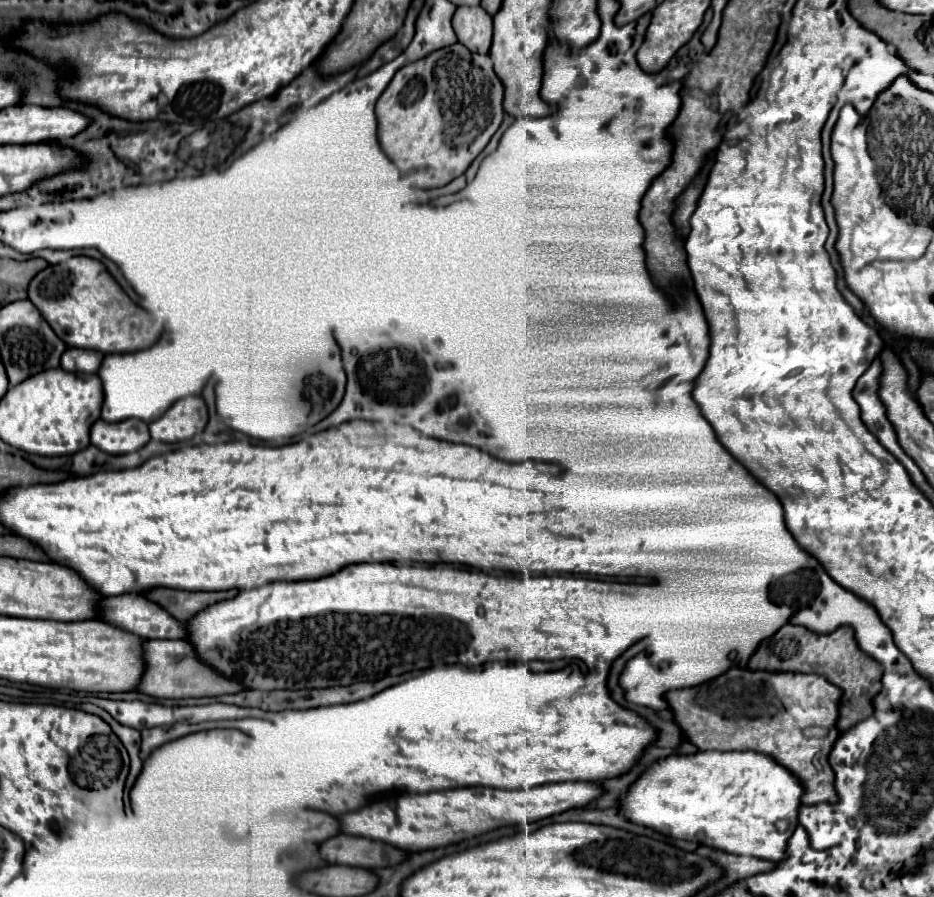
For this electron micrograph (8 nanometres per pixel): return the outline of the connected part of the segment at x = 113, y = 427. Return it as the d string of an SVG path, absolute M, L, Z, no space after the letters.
M138 418L122 422L94 422L90 430L90 444L108 454L128 454L136 452L150 440L148 424L138 422Z

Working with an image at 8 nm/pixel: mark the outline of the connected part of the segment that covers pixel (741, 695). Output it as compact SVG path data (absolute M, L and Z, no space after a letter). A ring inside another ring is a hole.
M730 668L728 672L724 672L714 680L708 680L700 686L674 690L668 692L666 696L678 702L684 700L684 710L696 710L696 712L702 710L702 716L710 718L706 720L706 746L708 746L708 728L712 728L712 732L716 730L716 746L714 746L714 736L710 736L712 740L710 750L718 750L718 726L720 726L720 752L754 750L766 754L784 768L788 768L794 776L798 776L804 788L802 804L820 804L820 802L834 804L838 796L834 790L834 772L828 764L828 754L832 750L834 740L838 738L836 718L838 718L840 694L842 692L836 686L832 686L830 682L826 682L822 676L816 674ZM698 698L712 698L712 716L710 716L710 702L702 702ZM808 726L824 728L826 736L804 738L802 730Z

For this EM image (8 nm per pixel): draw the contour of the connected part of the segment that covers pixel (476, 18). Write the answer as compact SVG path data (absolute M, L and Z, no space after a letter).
M458 6L452 18L458 40L474 52L486 54L492 44L492 16L482 6Z

